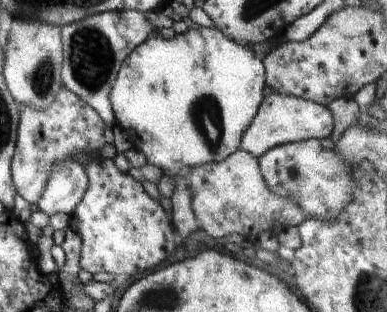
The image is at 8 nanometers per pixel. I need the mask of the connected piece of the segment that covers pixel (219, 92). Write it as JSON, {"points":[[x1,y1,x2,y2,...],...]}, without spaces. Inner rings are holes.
{"points":[[193,27,186,33,173,35,171,39,164,39,158,32,151,33,150,37,127,57,114,82,110,94,110,103,117,126,123,130,123,133,127,134,127,141,131,142,131,146,139,149,145,155,147,162,157,166,163,174,170,174,171,178,176,177,176,175,185,176,192,168,202,164,223,162,240,149,240,142,244,132,255,118,265,98,263,90,266,87,266,70,262,59,261,53,255,55,250,47,228,39,216,28]]}

